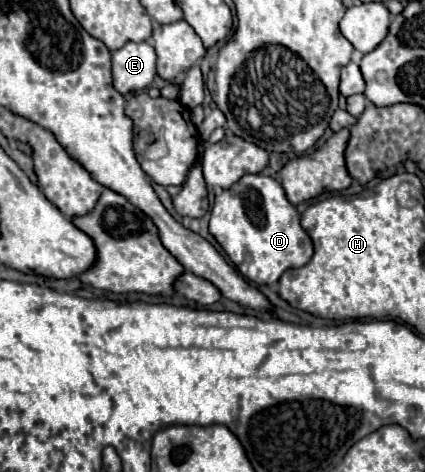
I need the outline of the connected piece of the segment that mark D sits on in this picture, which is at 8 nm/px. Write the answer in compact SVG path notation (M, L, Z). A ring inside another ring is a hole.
M244 174L234 186L216 196L208 230L240 274L256 284L270 286L288 268L300 268L312 258L312 240L300 226L300 214L272 176ZM244 254L252 256L250 264L244 262Z

